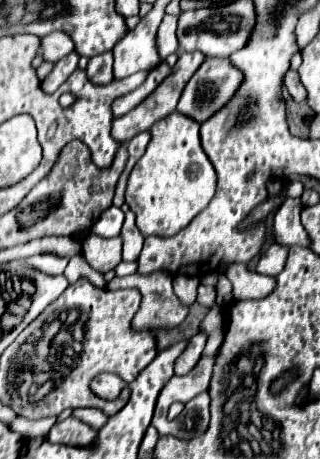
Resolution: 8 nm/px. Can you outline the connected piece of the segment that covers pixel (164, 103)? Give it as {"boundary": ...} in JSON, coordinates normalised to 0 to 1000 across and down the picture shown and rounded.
{"boundary":[[[566,115],[566,120],[559,120],[559,133],[547,137],[547,146],[541,146],[541,155],[534,155],[534,163],[516,168],[516,176],[509,176],[447,224],[434,224],[416,242],[403,242],[397,251],[366,255],[366,259],[353,264],[347,298],[353,298],[359,307],[372,307],[372,312],[397,312],[397,307],[409,307],[428,290],[466,285],[466,277],[472,277],[484,264],[497,264],[497,259],[522,255],[528,246],[541,246],[541,242],[547,242],[547,229],[553,229],[553,220],[559,220],[559,211],[566,211],[572,190],[584,185],[584,176],[597,172],[597,163],[622,150],[622,142],[634,137],[634,129],[641,129],[641,124],[634,124],[628,115]]]}

